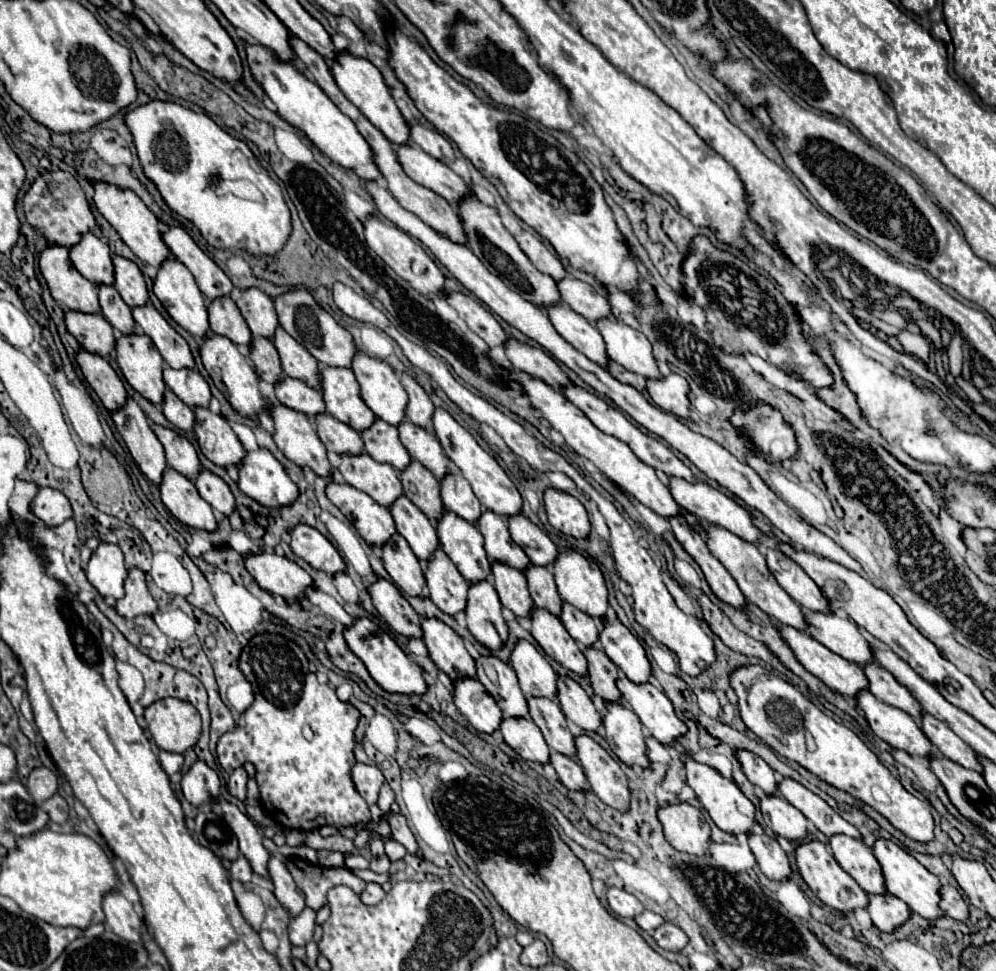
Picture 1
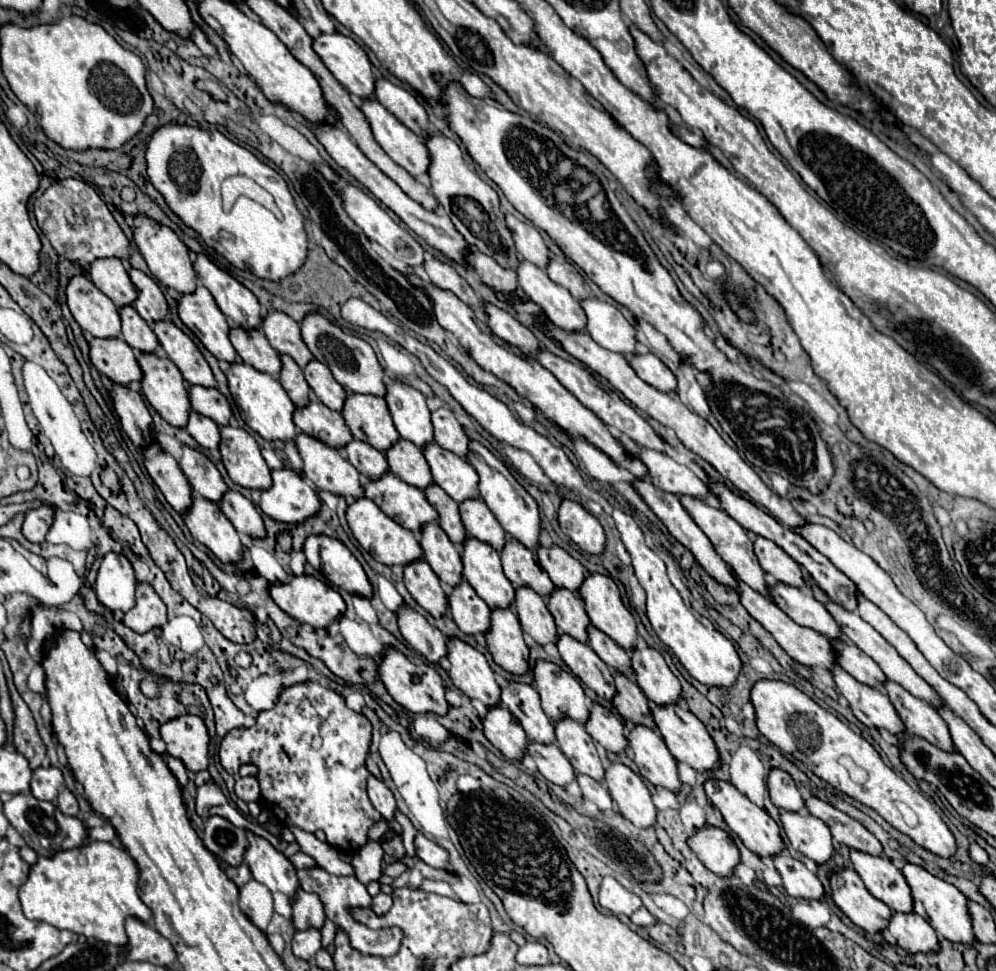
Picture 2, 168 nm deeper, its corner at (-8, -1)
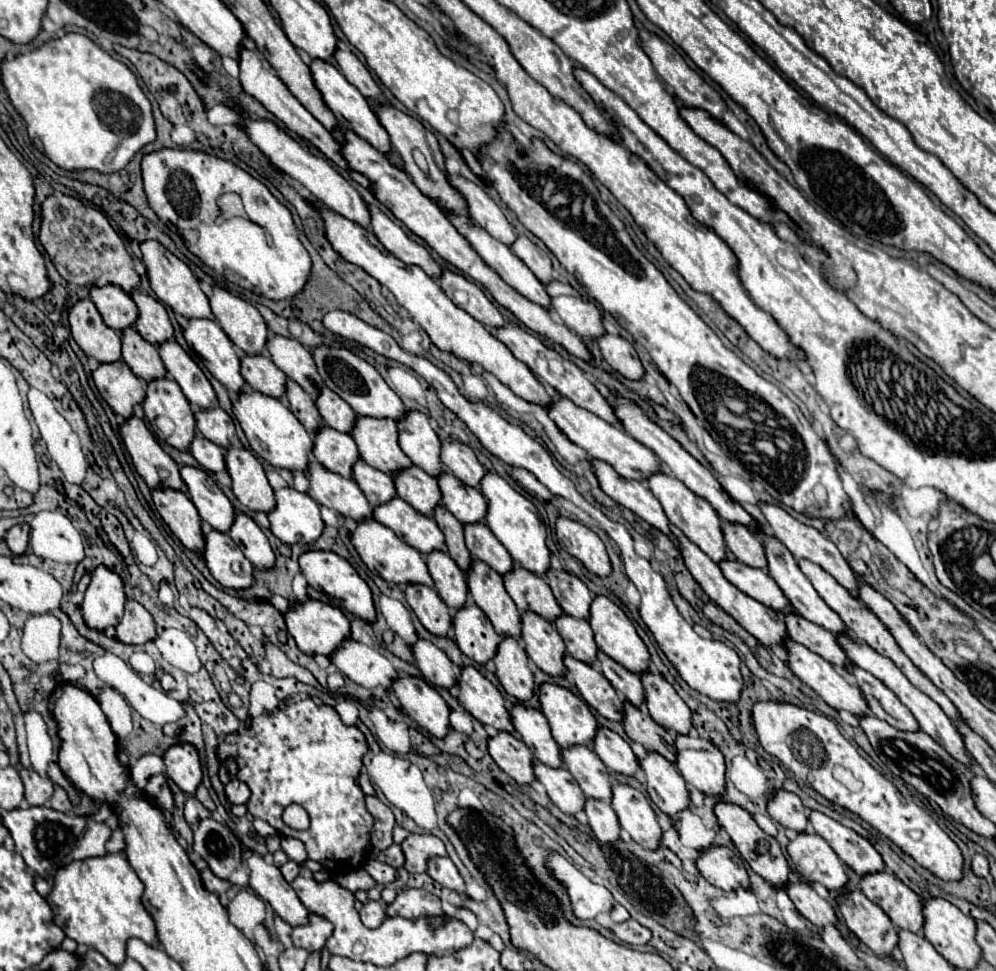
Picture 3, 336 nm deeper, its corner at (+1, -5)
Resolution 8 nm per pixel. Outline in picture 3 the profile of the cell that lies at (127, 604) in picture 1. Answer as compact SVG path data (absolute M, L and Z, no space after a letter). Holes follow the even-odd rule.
M130 599L126 603L124 617L116 625L116 639L122 643L146 643L156 637L156 623L154 617L150 617L150 611L144 605L138 605L138 601Z

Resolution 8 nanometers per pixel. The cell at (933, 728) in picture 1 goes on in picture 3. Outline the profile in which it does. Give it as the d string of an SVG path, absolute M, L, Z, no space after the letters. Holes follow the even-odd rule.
M854 667L852 669L860 691L864 693L866 701L870 703L872 713L886 721L888 725L894 725L894 729L902 729L902 731L912 731L920 729L916 717L910 713L910 709L906 705L902 705L902 701L880 681L876 679L872 673Z

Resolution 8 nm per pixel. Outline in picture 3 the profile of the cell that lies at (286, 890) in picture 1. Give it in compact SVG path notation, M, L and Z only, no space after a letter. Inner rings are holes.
M310 913L306 925L298 925L292 929L292 941L296 947L302 947L306 951L320 951L328 937L332 935L332 925L324 917L318 917L316 913Z

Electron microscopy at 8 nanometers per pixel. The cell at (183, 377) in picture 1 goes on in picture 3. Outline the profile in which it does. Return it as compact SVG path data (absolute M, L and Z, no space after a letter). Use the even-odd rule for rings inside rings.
M220 407L200 409L194 413L194 419L196 419L198 431L206 439L210 439L212 443L216 443L220 447L230 445L230 439L234 437L234 421L224 409L220 409Z

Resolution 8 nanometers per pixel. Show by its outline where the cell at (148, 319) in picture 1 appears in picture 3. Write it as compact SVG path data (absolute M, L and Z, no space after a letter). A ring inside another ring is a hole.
M166 341L166 345L158 345L158 353L164 361L168 375L180 385L186 399L196 409L208 409L216 401L216 393L202 373L202 369L192 361L192 357L174 341Z

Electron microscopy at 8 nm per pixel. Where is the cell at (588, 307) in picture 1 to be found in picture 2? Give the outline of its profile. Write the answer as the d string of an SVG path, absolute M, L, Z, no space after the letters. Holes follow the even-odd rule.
M553 253L549 255L549 265L547 265L547 275L551 277L551 281L555 281L557 285L565 287L575 299L579 297L591 297L591 293L585 291L583 287L583 277L579 275L579 271L567 263L567 261L559 261Z

